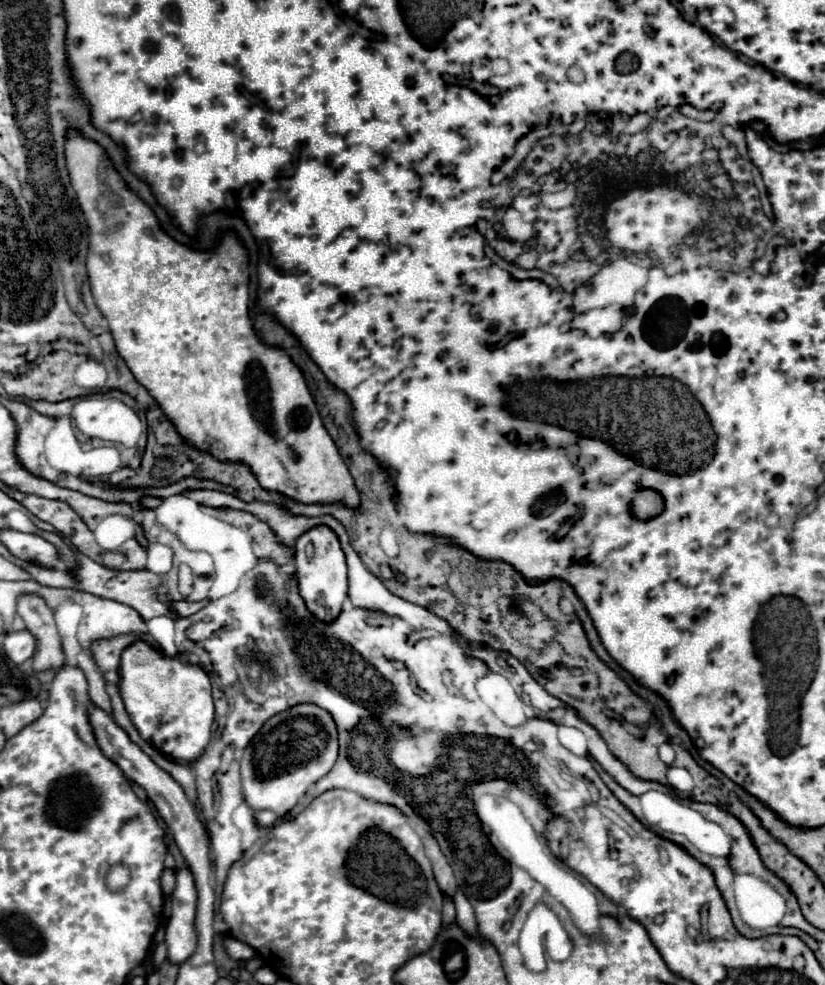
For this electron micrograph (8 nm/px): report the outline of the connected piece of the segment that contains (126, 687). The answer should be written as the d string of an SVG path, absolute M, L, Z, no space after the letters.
M137 640L123 650L119 676L121 698L143 740L183 764L191 764L203 754L211 740L215 706L211 680L199 664L191 664L181 656L165 656L147 642Z

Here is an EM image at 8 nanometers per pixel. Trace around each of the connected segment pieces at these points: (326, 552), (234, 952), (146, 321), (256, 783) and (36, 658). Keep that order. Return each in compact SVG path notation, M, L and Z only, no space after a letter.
M325 524L313 526L297 538L295 548L295 574L307 608L323 622L335 620L347 598L347 560L337 534Z
M231 936L223 938L223 946L227 948L227 954L233 960L251 960L251 958L257 956L257 952L253 948L249 948L249 944L245 944L241 940L233 940Z
M67 128L65 132L65 160L69 168L69 180L73 184L73 190L77 192L77 202L81 204L81 210L85 212L85 220L89 224L89 252L87 252L87 274L91 282L91 292L95 298L97 308L109 322L111 336L115 340L119 356L127 362L135 378L149 390L149 394L157 400L157 404L163 408L163 412L173 420L177 426L177 432L193 446L207 450L219 460L231 460L231 462L245 462L253 474L257 476L259 484L267 490L283 492L285 496L291 496L299 502L345 502L349 506L359 504L359 492L353 484L353 478L341 460L335 442L331 440L329 432L325 430L319 410L313 402L313 396L305 384L305 378L297 364L293 364L291 356L287 352L281 352L281 348L273 348L265 344L259 334L253 328L253 320L249 316L249 250L243 246L241 238L235 232L221 234L221 240L215 250L193 250L177 240L173 240L163 228L155 212L127 186L127 182L119 176L115 170L111 158L107 156L105 148L83 136L77 128Z
M297 704L271 716L245 748L241 760L241 784L247 804L255 810L257 824L269 828L277 818L293 810L307 788L333 768L337 756L337 724L321 706Z
M25 594L25 596L19 596L17 612L37 642L37 648L33 654L33 668L37 672L47 668L53 668L53 670L61 668L65 662L65 656L55 628L53 610L45 604L45 600L41 600L41 596Z

